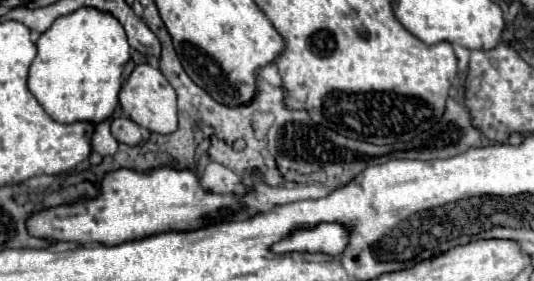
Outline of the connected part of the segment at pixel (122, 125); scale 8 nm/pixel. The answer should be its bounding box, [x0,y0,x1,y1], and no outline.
[111,117,141,145]

